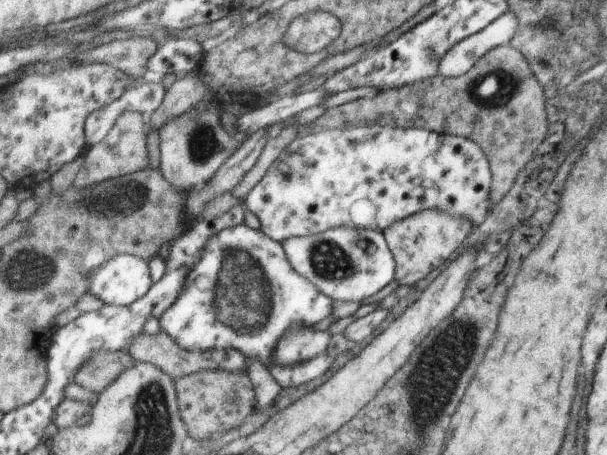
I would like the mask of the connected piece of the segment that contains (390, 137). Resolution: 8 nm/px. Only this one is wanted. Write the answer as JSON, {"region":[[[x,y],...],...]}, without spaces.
{"region":[[[391,124],[325,130],[300,136],[284,150],[264,180],[248,195],[245,206],[259,218],[262,230],[281,243],[336,226],[372,229],[382,233],[395,222],[428,209],[470,219],[474,226],[478,226],[486,221],[490,213],[490,167],[483,149],[478,148],[472,139],[460,135]]]}

